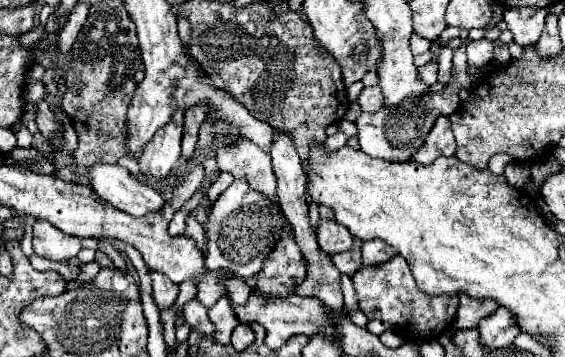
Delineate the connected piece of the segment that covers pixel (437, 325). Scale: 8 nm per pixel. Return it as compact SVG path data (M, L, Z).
M397 255L383 263L383 267L363 267L353 275L359 309L367 315L367 319L379 319L383 323L391 323L393 331L399 333L405 341L429 341L437 339L443 331L453 325L455 311L459 307L459 297L453 295L439 295L431 297L417 289L415 279L409 271L407 261Z

